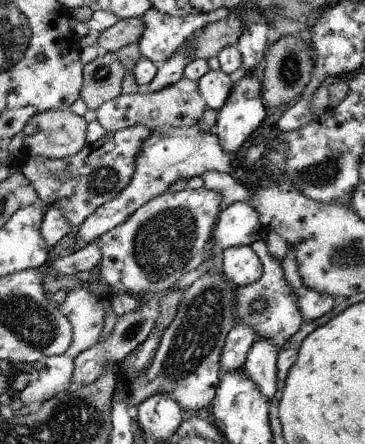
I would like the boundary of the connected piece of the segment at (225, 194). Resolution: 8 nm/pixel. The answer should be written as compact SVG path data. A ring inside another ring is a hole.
M208 171L201 176L203 186L221 194L222 209L238 201L246 201L250 198L251 190L245 185L236 182L228 173Z

